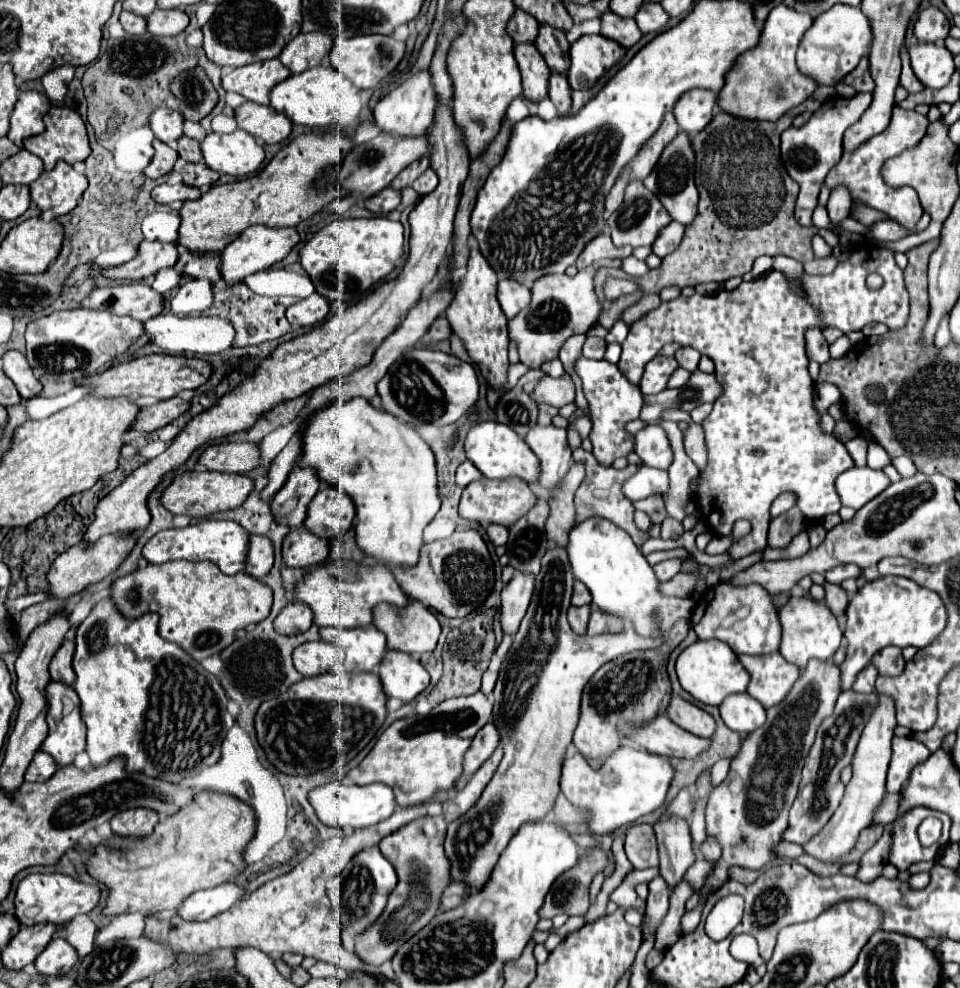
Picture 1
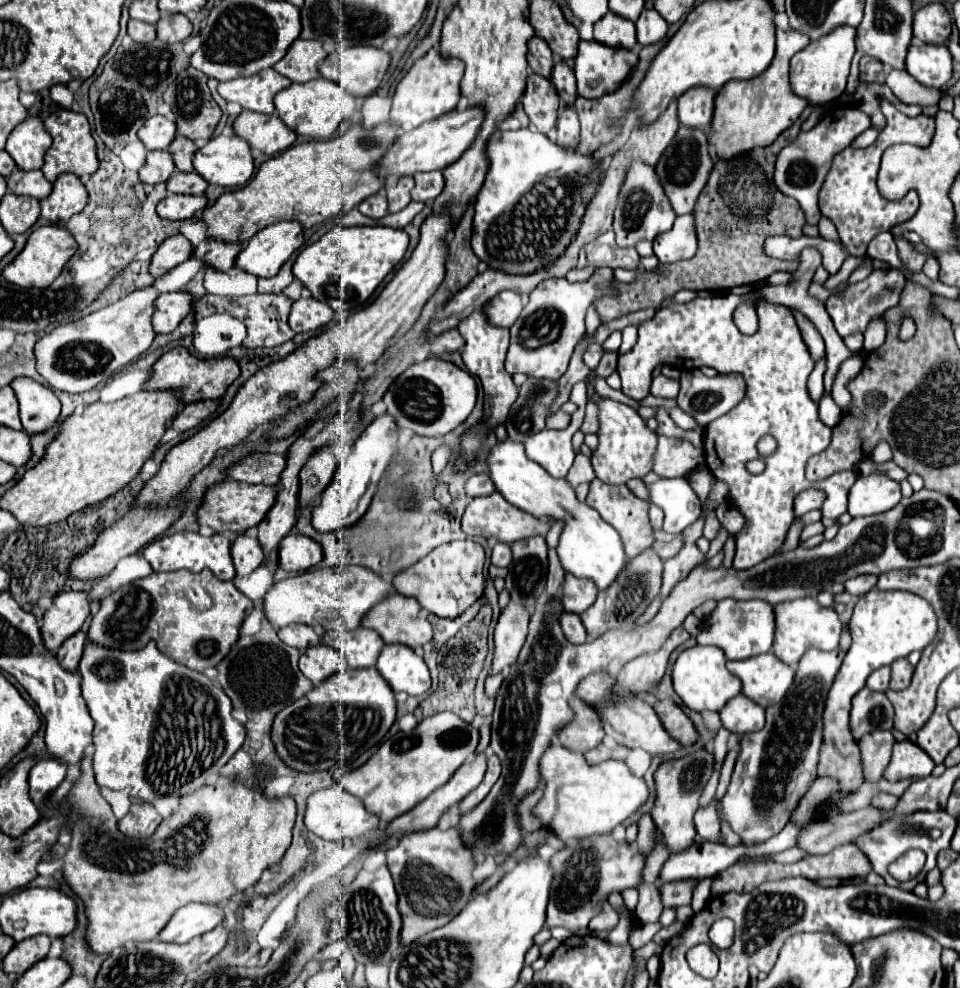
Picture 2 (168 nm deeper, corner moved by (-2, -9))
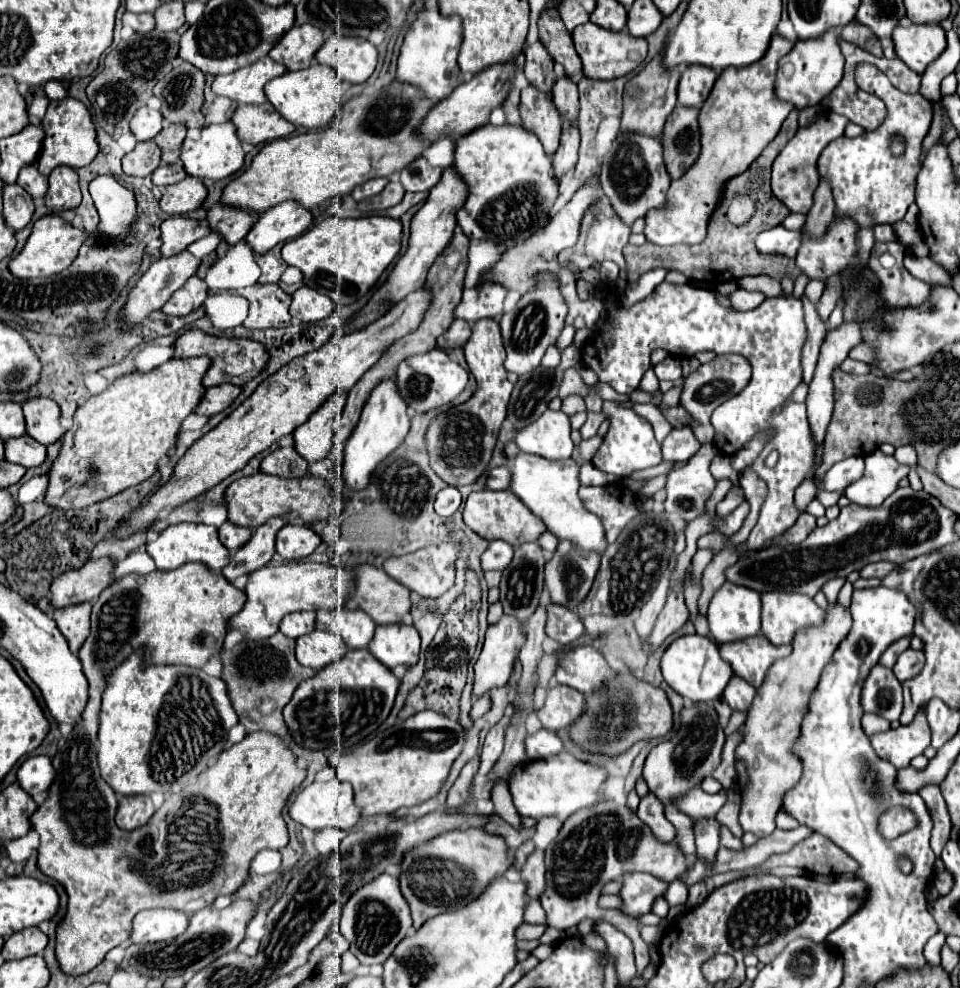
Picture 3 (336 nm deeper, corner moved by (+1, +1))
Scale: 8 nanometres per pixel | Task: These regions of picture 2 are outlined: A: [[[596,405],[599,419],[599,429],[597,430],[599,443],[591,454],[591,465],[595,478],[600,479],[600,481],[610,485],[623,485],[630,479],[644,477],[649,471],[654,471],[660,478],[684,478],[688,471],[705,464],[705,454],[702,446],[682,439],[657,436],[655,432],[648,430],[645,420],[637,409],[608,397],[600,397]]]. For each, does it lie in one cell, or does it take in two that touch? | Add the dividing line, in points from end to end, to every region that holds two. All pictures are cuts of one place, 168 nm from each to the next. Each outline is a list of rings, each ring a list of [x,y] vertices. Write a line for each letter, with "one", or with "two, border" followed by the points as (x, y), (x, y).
A: two, border (657, 436), (655, 449), (652, 453), (651, 470)

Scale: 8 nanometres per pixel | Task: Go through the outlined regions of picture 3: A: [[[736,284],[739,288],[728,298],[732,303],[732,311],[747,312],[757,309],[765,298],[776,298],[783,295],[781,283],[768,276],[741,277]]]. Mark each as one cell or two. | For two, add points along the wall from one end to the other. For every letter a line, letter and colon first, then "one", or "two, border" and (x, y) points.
A: two, border (739, 288), (761, 292), (766, 297)

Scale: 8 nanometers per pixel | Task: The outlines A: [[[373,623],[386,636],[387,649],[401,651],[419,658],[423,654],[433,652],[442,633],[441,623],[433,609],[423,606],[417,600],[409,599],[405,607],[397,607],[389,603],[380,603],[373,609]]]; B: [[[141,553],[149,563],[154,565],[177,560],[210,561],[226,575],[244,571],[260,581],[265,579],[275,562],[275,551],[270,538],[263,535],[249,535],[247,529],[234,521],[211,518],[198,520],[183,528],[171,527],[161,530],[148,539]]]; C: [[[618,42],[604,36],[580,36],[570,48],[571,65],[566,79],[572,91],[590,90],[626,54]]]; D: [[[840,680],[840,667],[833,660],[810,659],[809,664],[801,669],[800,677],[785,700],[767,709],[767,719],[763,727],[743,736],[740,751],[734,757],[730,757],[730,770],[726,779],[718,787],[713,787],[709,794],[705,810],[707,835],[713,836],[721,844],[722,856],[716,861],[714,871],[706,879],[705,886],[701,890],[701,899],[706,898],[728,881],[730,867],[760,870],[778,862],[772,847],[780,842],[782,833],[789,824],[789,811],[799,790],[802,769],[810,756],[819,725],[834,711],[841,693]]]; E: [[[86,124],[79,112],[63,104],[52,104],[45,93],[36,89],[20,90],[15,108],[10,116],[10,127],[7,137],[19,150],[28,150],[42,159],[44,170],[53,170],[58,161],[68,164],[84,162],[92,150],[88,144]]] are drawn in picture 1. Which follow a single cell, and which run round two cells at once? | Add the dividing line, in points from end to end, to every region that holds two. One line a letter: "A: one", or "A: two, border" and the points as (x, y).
A: one
B: two, border (250, 535), (247, 553), (244, 570)
C: one
D: one
E: two, border (52, 104), (42, 117), (43, 130), (40, 133), (27, 137), (22, 143), (24, 148)

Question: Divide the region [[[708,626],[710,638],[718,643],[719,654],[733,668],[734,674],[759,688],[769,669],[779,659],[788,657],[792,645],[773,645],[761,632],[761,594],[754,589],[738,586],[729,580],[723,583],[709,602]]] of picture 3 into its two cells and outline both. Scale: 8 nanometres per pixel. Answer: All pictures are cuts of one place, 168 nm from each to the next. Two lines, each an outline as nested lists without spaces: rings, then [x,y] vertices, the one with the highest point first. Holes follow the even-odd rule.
[[[727,580],[715,591],[709,602],[706,617],[709,623],[710,638],[718,644],[736,642],[739,639],[758,635],[761,632],[761,594],[754,589],[738,586]]]
[[[762,632],[736,642],[718,644],[719,654],[733,668],[734,674],[759,688],[769,669],[779,659],[788,657],[792,645],[773,645]]]

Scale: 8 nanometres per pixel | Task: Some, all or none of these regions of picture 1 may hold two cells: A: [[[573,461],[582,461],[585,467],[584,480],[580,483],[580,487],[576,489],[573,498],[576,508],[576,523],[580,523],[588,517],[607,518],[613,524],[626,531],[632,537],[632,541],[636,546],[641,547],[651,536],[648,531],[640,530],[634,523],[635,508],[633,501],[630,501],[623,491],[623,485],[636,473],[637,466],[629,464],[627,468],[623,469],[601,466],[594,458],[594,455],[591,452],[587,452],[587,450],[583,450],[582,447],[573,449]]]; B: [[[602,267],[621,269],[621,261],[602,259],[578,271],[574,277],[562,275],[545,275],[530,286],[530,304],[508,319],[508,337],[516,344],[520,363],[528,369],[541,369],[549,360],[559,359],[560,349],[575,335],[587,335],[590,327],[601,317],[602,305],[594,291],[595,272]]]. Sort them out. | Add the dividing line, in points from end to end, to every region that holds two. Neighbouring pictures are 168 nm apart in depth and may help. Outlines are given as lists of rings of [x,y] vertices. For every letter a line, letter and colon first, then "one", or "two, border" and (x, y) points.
A: one
B: one

